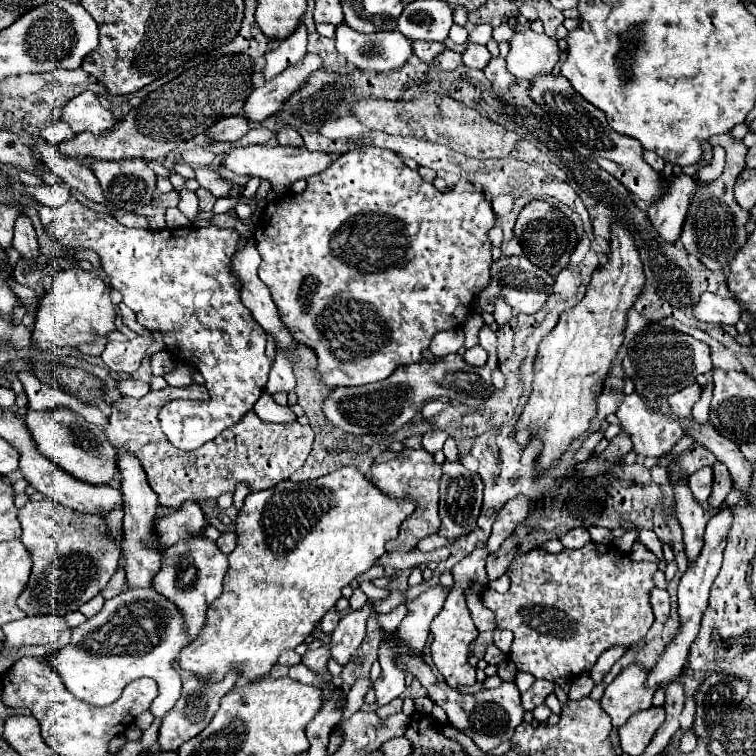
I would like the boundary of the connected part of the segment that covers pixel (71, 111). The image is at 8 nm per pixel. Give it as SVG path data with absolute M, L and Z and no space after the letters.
M85 91L71 99L61 109L61 117L75 133L89 131L95 135L103 135L109 133L109 129L115 129L115 125L119 123L105 107L101 107L97 95L91 91Z

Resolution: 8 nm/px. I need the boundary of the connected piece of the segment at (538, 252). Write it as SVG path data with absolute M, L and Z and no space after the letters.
M531 201L523 207L515 223L515 237L523 247L523 255L529 257L537 267L545 269L549 275L557 275L569 265L569 257L579 241L573 223L547 201Z

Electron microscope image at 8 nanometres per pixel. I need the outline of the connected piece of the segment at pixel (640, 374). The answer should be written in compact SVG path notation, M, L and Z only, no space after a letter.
M647 325L641 329L631 339L621 365L623 373L635 383L635 391L641 393L641 397L649 397L649 401L657 401L657 397L667 397L685 385L693 385L697 375L711 373L713 369L711 351L705 343L663 325Z

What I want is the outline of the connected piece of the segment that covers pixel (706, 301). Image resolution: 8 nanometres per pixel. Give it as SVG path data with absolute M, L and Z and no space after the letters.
M703 293L699 303L693 307L693 315L707 323L735 325L741 319L741 307L731 297L719 297L715 293Z

